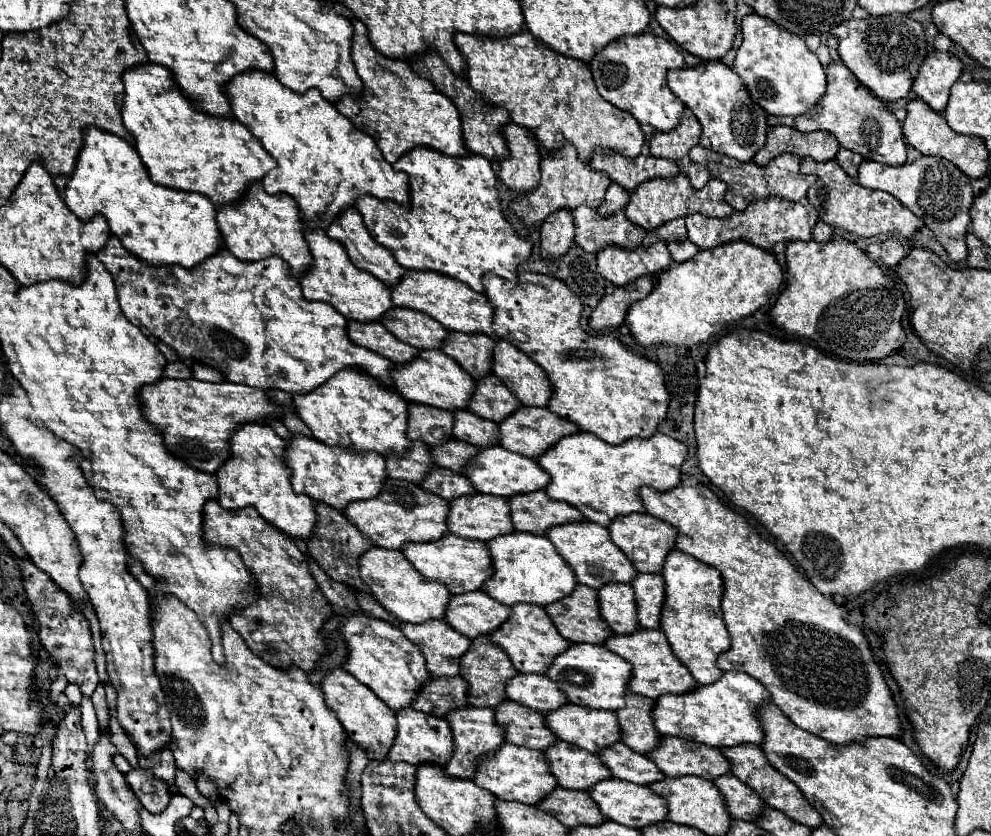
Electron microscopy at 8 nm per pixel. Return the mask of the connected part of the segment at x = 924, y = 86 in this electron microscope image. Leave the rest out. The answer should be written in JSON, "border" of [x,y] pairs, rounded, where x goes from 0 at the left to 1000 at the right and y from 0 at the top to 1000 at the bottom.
{"border":[[[958,62],[935,65],[921,98],[921,110],[943,134],[952,134],[958,120],[958,108],[968,96],[968,91],[970,74],[966,67]]]}

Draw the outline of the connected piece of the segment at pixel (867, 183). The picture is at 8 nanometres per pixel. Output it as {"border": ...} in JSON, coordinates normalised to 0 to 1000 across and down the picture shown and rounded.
{"border":[[[929,187],[923,194],[913,194],[909,199],[895,199],[881,191],[871,191],[867,199],[865,218],[873,225],[893,227],[901,232],[911,246],[915,246],[941,275],[946,289],[956,299],[960,311],[972,313],[976,309],[974,280],[980,268],[980,215],[964,196],[948,187]]]}

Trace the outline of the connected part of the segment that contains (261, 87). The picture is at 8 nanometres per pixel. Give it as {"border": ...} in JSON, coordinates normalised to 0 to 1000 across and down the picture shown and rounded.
{"border":[[[251,84],[245,91],[237,91],[227,112],[233,120],[237,141],[257,160],[282,196],[263,215],[267,230],[292,232],[300,242],[310,275],[330,275],[344,254],[358,246],[364,232],[413,249],[413,211],[399,206],[382,184],[378,167],[358,156],[352,141],[346,141],[322,108],[298,112],[275,89]]]}

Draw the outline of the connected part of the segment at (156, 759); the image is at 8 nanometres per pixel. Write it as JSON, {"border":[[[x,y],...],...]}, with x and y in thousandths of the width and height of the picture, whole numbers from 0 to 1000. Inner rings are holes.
{"border":[[[164,895],[164,897],[152,902],[152,907],[140,904],[140,916],[146,919],[146,921],[152,921],[154,931],[169,935],[173,950],[181,950],[181,945],[177,940],[177,923],[179,923],[177,921],[177,909],[173,907],[173,897],[171,895]]]}

